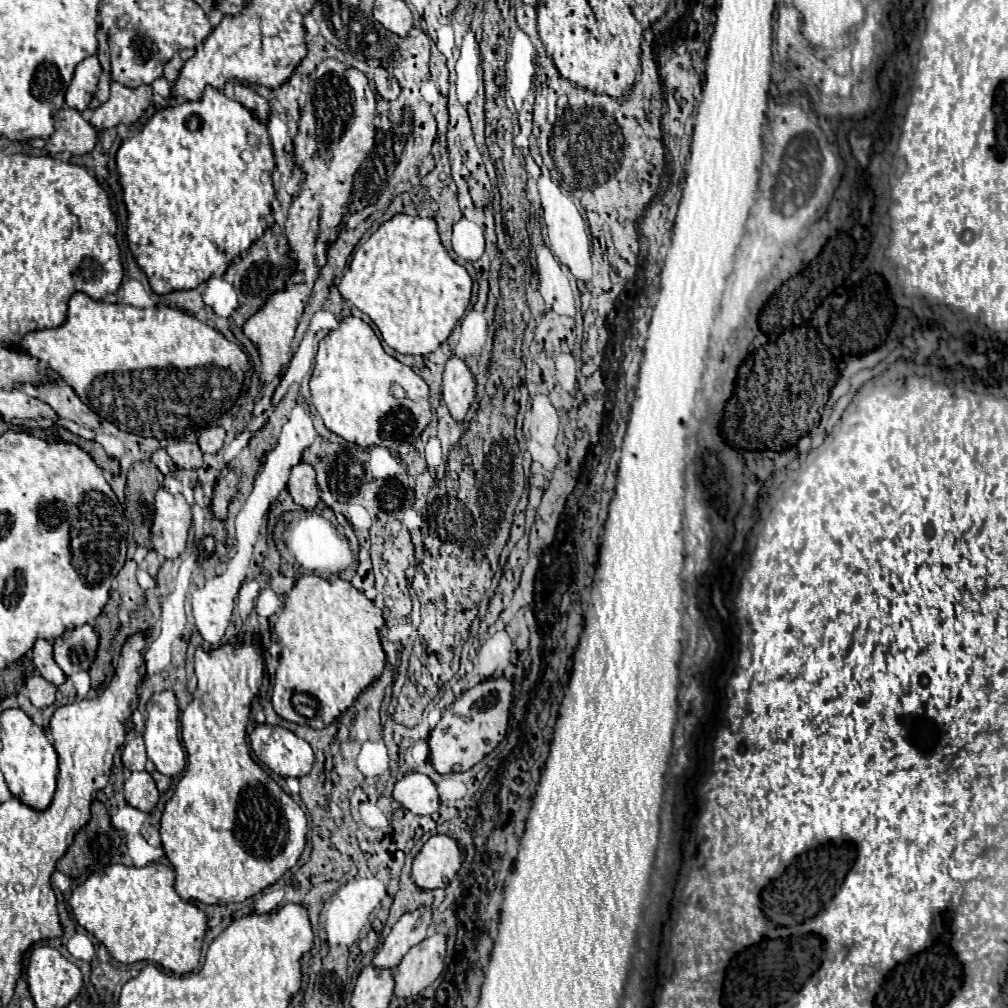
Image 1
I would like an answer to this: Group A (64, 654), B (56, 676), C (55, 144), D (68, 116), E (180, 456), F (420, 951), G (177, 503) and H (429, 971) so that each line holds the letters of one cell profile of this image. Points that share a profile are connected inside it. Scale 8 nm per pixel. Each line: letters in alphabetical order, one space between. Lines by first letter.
A
B
C D
E
F H
G

